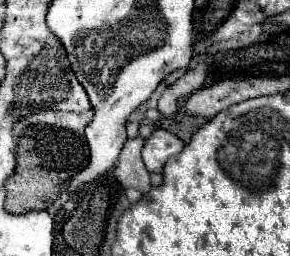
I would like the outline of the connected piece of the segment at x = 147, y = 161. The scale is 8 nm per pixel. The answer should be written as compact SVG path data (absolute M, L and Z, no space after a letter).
M156 130L144 144L142 148L142 160L144 160L144 166L148 172L156 172L156 174L162 174L162 168L166 164L166 160L172 156L172 154L178 154L180 150L184 148L184 142L174 136L172 132L168 130Z

